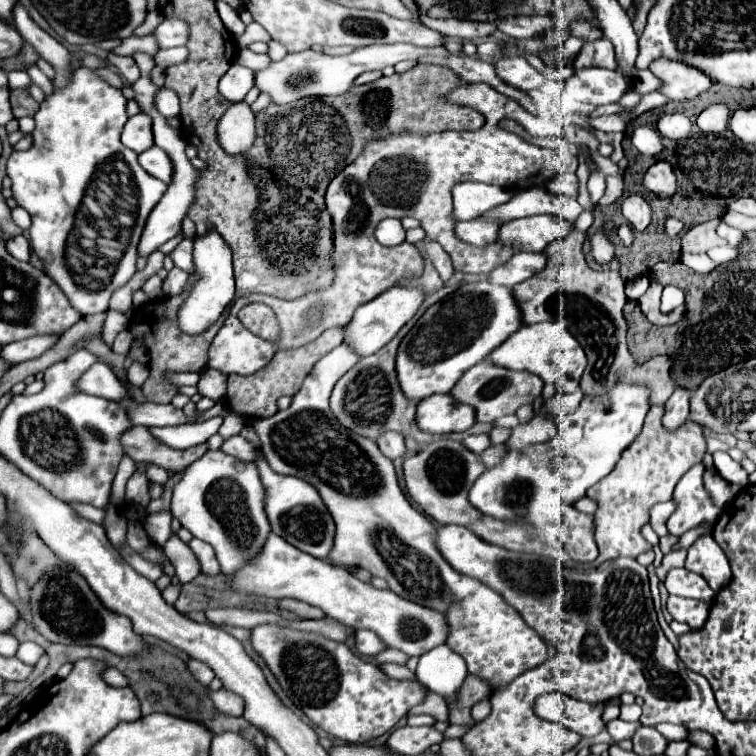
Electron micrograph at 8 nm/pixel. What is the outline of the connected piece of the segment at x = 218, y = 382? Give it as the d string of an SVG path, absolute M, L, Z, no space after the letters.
M208 367L198 381L198 393L202 397L222 401L226 397L226 379L228 377L222 371L214 371L212 367Z

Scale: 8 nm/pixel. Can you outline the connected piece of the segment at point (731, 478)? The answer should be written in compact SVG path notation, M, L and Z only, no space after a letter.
M716 451L714 455L714 465L718 469L718 473L728 481L728 483L736 483L736 485L748 485L748 473L742 469L742 465L738 461L734 461L726 451Z

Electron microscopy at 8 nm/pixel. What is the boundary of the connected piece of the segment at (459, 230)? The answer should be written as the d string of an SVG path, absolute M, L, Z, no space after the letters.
M476 217L472 221L458 221L456 223L456 235L472 245L484 247L486 243L494 243L498 237L502 223L486 223L482 217Z

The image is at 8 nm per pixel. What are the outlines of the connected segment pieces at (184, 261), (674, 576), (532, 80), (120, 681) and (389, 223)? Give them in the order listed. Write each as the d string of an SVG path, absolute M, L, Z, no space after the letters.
M184 237L182 243L170 253L172 259L174 259L174 265L180 267L180 269L184 269L186 273L192 273L194 271L194 265L192 265L192 249L194 249L192 239Z
M672 569L666 575L664 585L670 595L700 599L700 601L708 601L708 603L714 599L714 591L708 587L708 583L700 575L690 573L686 569Z
M498 57L496 73L504 83L522 91L536 89L546 81L546 75L536 71L524 57Z
M107 667L102 672L102 678L109 684L115 687L127 687L128 680L124 675L113 667Z
M382 219L376 227L376 239L382 243L382 245L400 245L404 243L404 237L406 237L406 231L400 223L400 219Z

